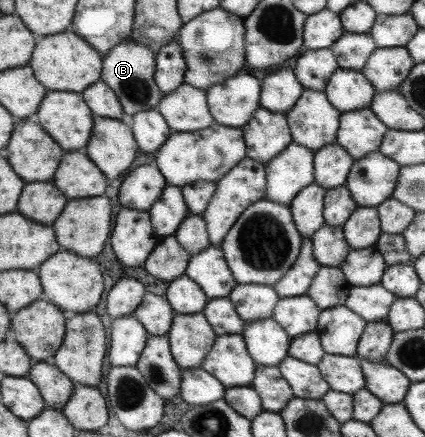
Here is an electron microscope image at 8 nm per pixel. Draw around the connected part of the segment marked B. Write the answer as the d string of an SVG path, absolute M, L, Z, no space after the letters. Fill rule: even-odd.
M126 37L101 57L100 81L114 91L126 120L138 112L157 110L162 96L153 79L154 58L155 53L136 43L132 37Z

